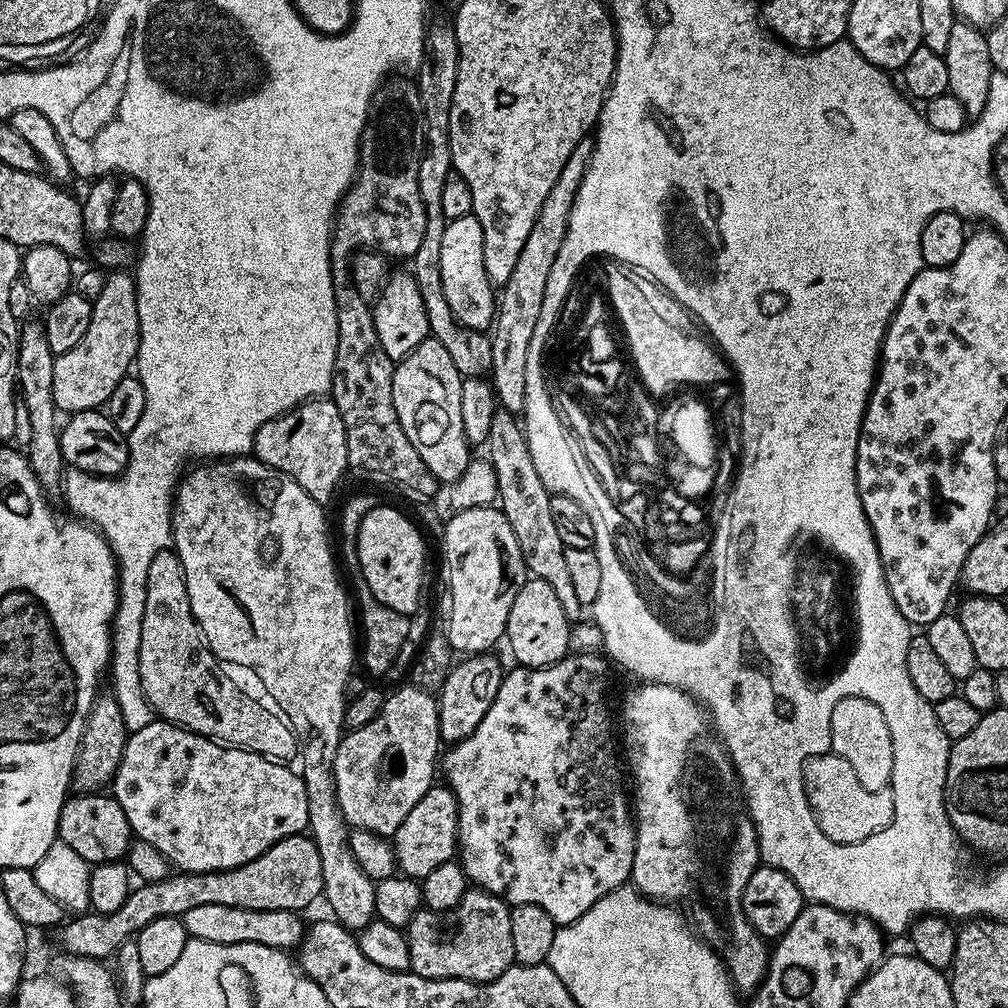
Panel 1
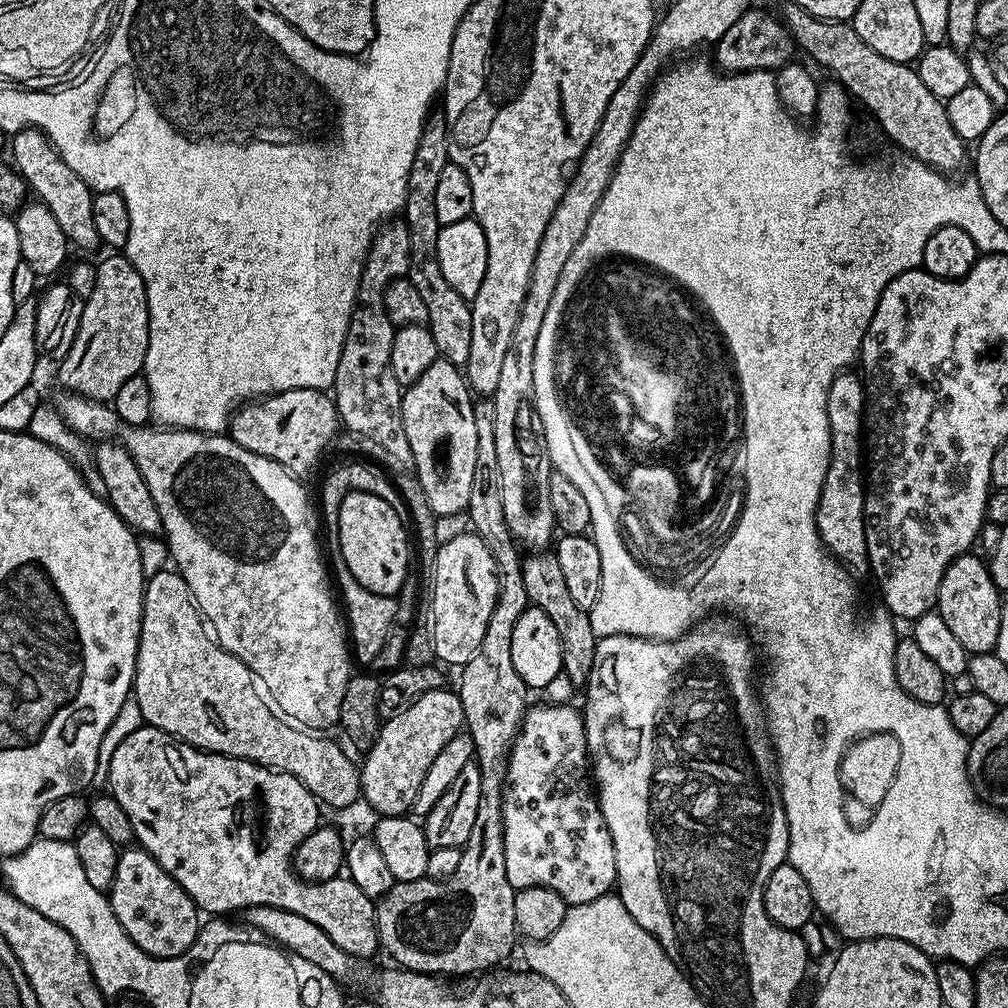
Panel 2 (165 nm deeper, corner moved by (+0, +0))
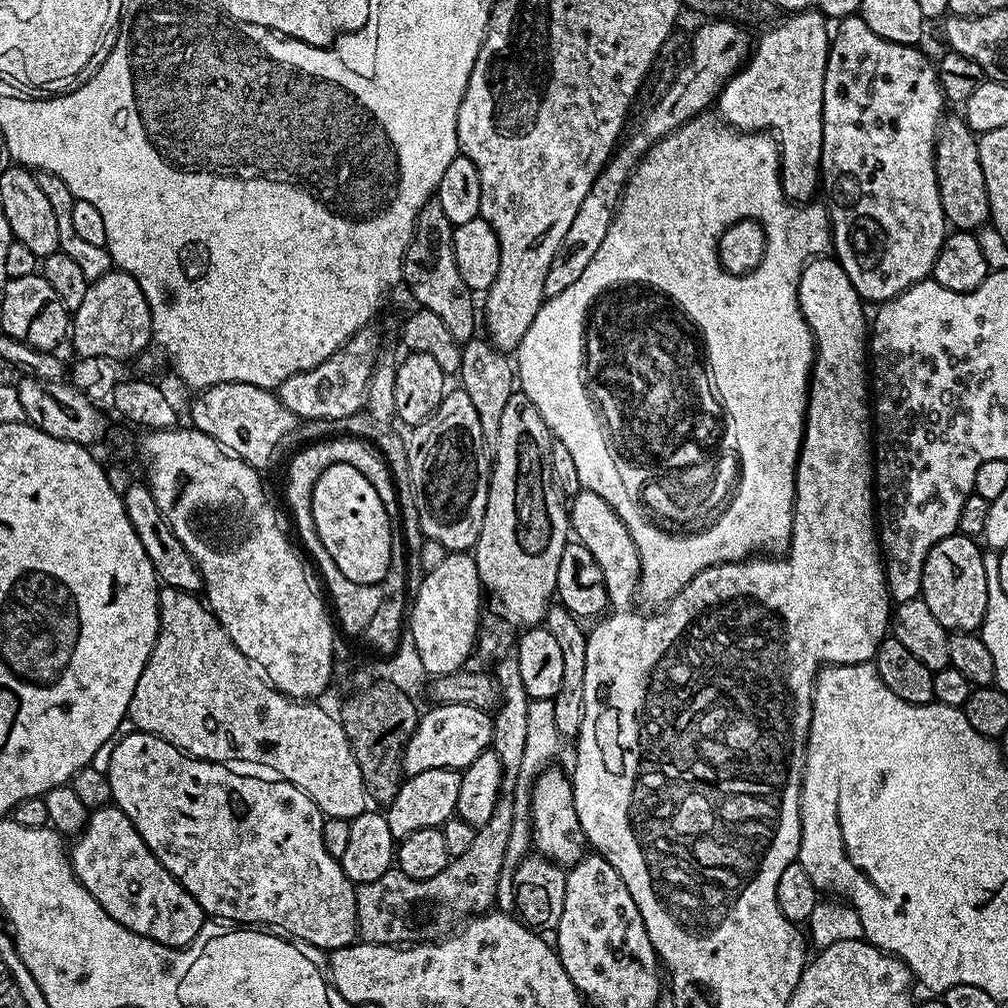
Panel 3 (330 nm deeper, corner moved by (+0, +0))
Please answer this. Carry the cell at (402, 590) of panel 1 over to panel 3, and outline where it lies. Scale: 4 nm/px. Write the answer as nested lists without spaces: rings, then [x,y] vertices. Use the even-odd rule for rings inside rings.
[[[349,464],[324,468],[318,482],[314,482],[312,517],[322,546],[326,546],[327,553],[334,558],[334,566],[338,566],[350,582],[383,585],[390,570],[394,520],[379,498],[378,490],[366,480],[363,472]]]

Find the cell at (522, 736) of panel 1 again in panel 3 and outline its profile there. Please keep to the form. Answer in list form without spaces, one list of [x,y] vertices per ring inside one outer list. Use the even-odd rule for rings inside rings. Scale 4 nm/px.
[[[549,766],[535,779],[531,792],[531,847],[561,866],[577,864],[586,854],[584,831],[580,829],[578,814],[574,810],[572,781],[565,769],[563,772]]]

